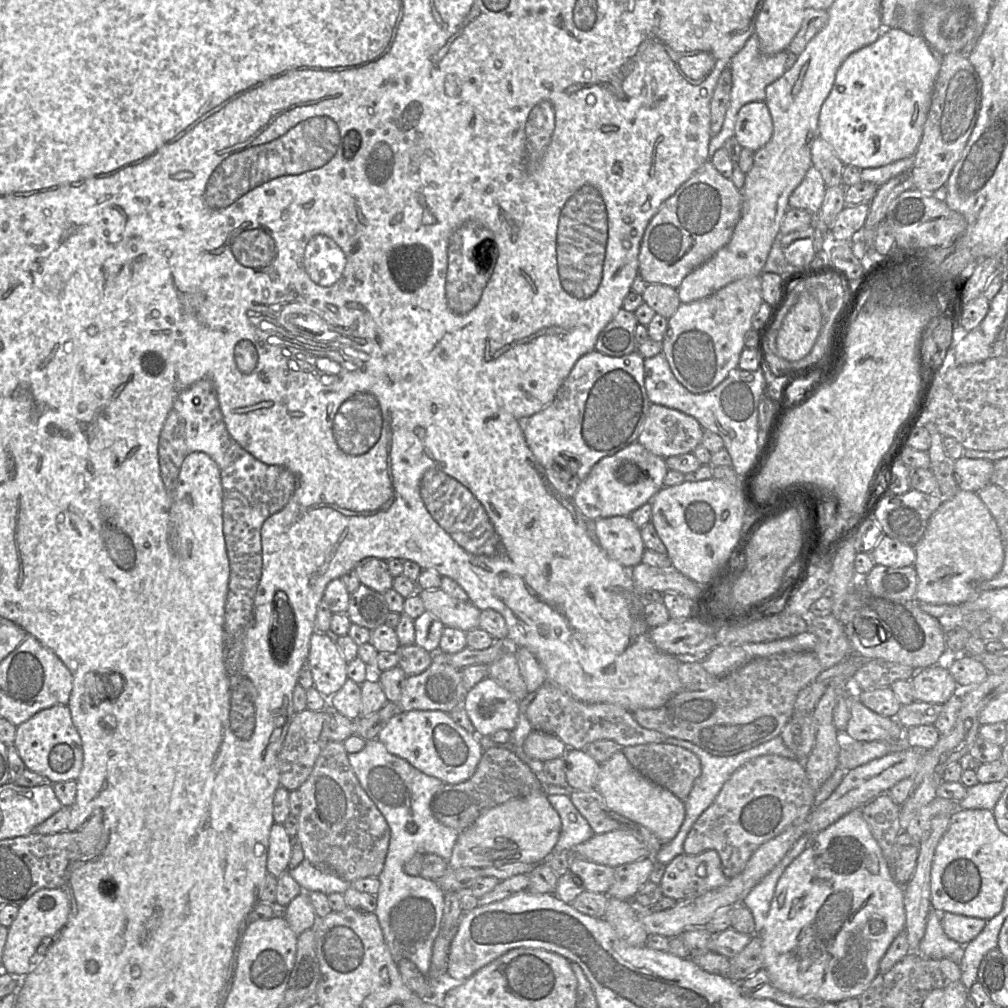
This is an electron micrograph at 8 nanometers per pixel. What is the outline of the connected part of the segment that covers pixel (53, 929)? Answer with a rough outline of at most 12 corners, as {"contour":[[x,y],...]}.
{"contour":[[41,889],[8,927],[1,972],[26,976],[68,921],[62,889]]}

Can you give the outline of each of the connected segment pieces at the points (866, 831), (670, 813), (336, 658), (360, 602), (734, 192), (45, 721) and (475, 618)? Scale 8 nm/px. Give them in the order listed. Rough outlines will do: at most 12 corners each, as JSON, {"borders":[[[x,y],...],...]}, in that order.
{"borders":[[[839,821],[780,876],[771,984],[859,997],[905,930],[866,823]],[[622,751],[600,764],[596,790],[611,810],[662,843],[684,802]],[[314,632],[308,667],[321,696],[346,683],[347,662],[326,633]],[[360,584],[346,613],[371,631],[389,612],[382,593]],[[708,160],[659,208],[638,274],[678,288],[731,239],[742,191]],[[67,705],[16,729],[27,769],[51,783],[75,781],[83,749]],[[440,588],[418,590],[445,627],[479,627],[480,610]]]}

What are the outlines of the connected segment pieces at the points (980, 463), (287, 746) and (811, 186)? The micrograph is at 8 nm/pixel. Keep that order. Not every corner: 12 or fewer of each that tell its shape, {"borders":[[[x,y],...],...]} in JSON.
{"borders":[[[955,460],[959,490],[977,493],[991,483],[994,462]],[[322,711],[296,713],[279,753],[280,786],[298,790],[328,743]],[[812,165],[790,195],[791,208],[817,216],[826,188]]]}

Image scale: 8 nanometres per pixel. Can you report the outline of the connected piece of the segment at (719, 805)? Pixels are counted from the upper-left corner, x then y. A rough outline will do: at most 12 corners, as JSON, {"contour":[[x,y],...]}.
{"contour":[[775,754],[731,774],[683,852],[715,850],[734,877],[809,815],[801,761]]}

